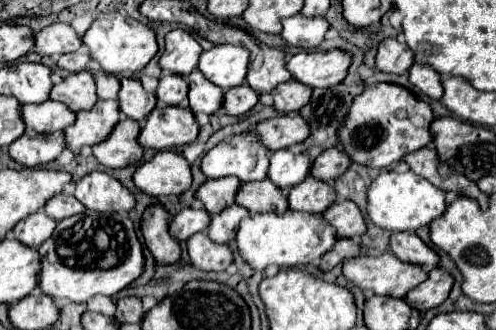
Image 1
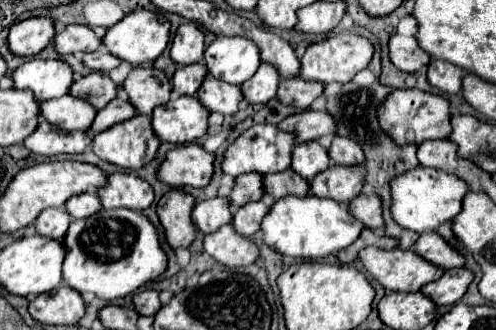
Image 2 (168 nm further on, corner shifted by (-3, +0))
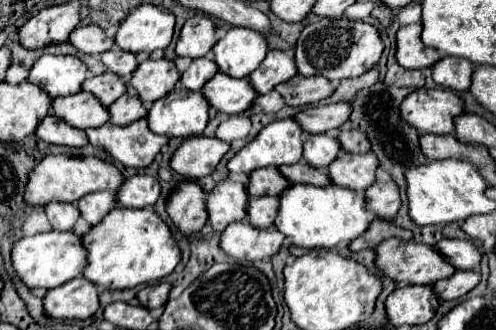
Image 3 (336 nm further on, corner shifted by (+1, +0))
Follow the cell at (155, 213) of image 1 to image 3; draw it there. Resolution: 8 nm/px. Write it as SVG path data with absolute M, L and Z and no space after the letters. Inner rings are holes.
M181 181L167 199L167 213L185 237L199 233L207 223L203 189L195 181Z

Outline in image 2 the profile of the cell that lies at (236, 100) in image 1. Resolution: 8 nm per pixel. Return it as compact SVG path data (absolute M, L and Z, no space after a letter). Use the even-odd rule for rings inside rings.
M261 63L257 75L253 75L251 79L247 79L243 85L241 85L241 91L243 91L243 97L249 101L249 103L259 103L259 105L265 105L269 99L275 97L277 93L277 87L279 87L279 73L273 65L269 63Z

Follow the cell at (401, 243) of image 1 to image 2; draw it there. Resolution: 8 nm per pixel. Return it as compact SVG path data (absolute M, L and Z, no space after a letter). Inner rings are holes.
M423 233L415 243L415 253L443 269L465 265L465 257L457 249L453 249L439 233Z

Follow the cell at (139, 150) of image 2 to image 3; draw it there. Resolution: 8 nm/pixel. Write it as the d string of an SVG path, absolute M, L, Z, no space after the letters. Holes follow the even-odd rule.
M147 119L133 121L125 127L103 125L97 129L87 129L85 133L93 147L105 149L115 161L135 169L151 165L155 155L169 141L167 137L153 135L153 131L147 127Z

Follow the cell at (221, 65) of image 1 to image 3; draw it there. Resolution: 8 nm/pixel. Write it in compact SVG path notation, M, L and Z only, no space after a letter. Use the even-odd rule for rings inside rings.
M243 27L229 29L213 47L215 63L229 77L249 77L265 59L267 41Z

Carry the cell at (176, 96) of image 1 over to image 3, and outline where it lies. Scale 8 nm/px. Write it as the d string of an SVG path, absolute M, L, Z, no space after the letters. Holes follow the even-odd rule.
M207 57L193 59L191 67L181 75L179 83L189 91L199 91L215 73L217 73L217 65L213 63L213 59Z

